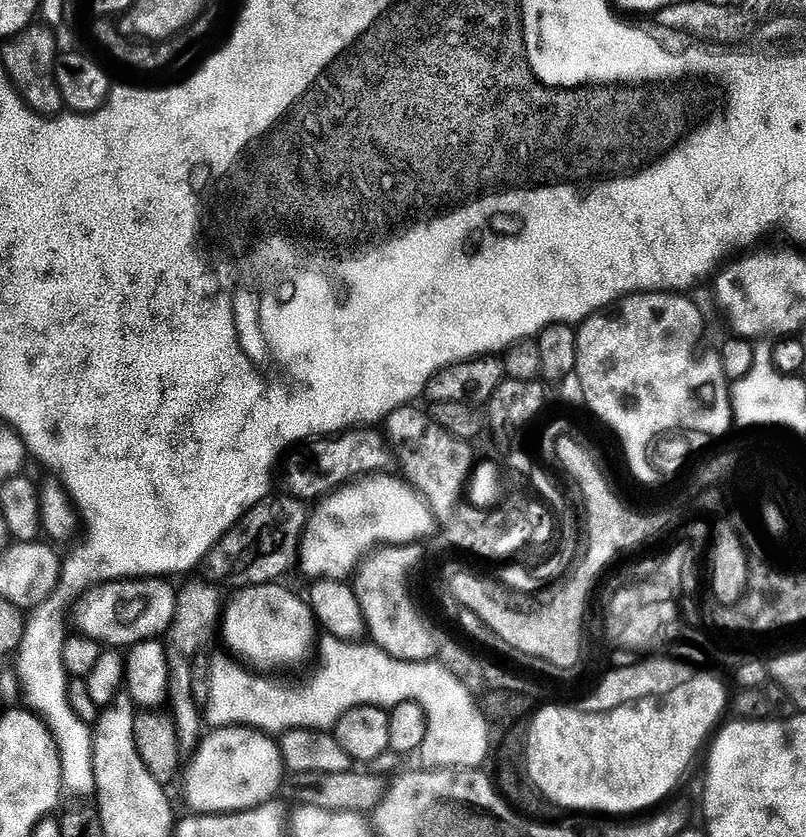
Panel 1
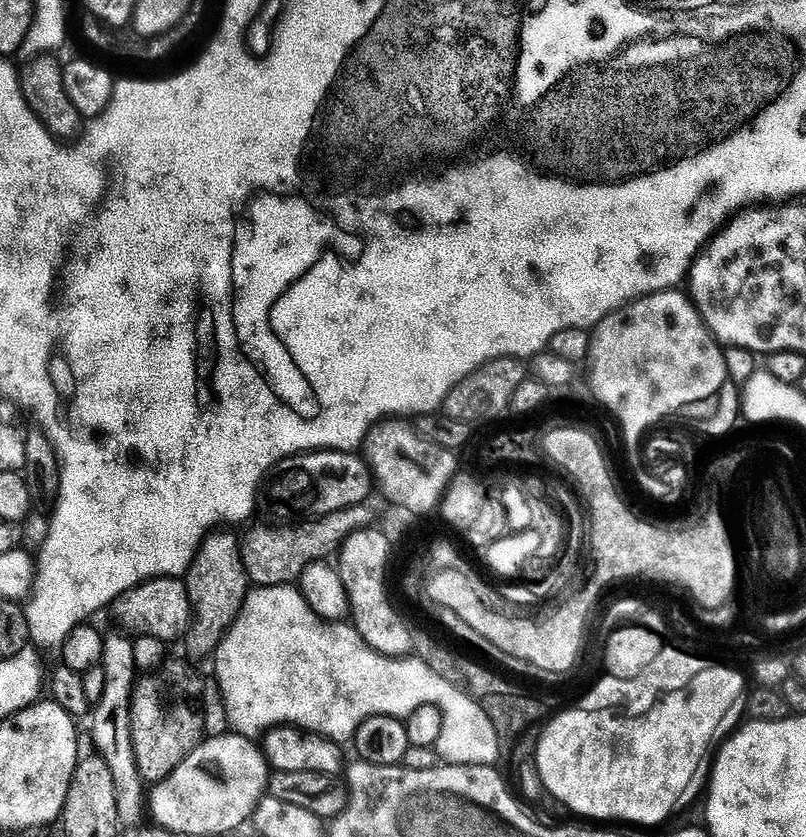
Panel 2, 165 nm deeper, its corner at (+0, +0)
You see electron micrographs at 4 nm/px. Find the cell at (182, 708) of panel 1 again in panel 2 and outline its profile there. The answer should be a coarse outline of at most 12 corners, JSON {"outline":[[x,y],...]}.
{"outline":[[205,536],[186,573],[186,643],[211,657],[250,591],[242,540]]}

